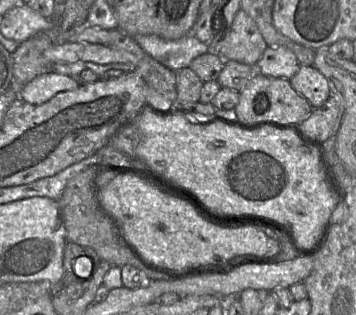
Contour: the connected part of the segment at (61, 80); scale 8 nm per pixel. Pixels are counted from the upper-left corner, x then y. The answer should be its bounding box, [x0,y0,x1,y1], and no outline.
[18,72,78,105]

